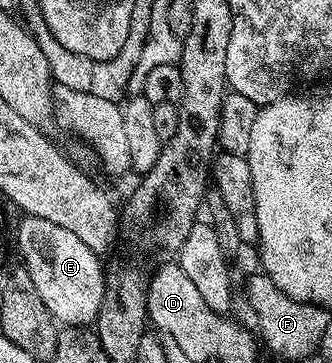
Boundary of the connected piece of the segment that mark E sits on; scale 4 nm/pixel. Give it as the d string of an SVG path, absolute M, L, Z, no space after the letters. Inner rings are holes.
M31 216L21 219L16 226L16 246L24 257L23 269L30 272L30 280L34 280L38 296L42 296L42 304L46 304L52 317L65 327L84 328L95 323L104 295L106 273L105 267L100 267L101 255L86 248L74 232L58 228L58 224L50 224L50 220Z

